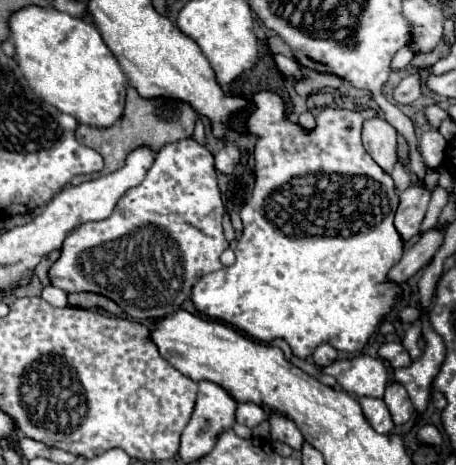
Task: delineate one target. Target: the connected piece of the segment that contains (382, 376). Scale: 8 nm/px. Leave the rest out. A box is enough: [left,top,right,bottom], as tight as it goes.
[323,356,388,398]

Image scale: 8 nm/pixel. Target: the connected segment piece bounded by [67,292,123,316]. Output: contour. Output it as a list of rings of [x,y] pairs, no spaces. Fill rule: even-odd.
[[[77,292],[77,294],[67,294],[67,300],[71,306],[79,306],[79,308],[103,308],[115,316],[121,316],[123,310],[109,298],[95,294],[95,292]]]

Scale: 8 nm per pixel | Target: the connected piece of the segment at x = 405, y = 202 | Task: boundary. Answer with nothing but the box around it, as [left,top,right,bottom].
[395,168,439,242]

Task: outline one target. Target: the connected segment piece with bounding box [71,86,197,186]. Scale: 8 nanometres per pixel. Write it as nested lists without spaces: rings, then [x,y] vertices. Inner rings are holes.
[[[127,88],[127,106],[125,106],[125,112],[121,116],[119,122],[115,122],[115,126],[109,126],[109,128],[91,128],[91,126],[85,126],[85,124],[79,124],[77,126],[77,140],[83,144],[83,146],[89,146],[93,148],[95,152],[99,152],[105,160],[105,166],[101,172],[93,172],[93,174],[81,174],[81,176],[75,176],[71,180],[73,186],[81,184],[81,182],[87,182],[87,180],[93,180],[93,178],[99,178],[103,174],[109,174],[109,172],[115,172],[119,168],[125,166],[125,158],[131,150],[139,148],[139,138],[143,138],[143,142],[155,142],[155,146],[165,146],[169,142],[177,142],[177,140],[185,140],[185,138],[191,138],[193,134],[193,128],[195,128],[195,120],[197,120],[197,114],[193,112],[193,108],[185,102],[177,102],[177,100],[169,100],[169,98],[155,98],[155,100],[145,100],[137,94],[135,88]]]

